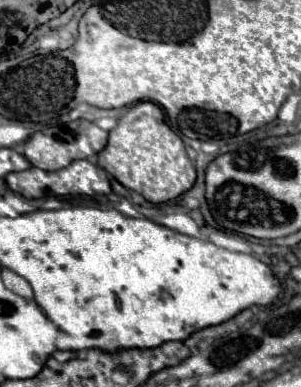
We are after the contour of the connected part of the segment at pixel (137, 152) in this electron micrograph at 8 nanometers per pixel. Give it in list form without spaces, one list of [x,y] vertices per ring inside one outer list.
[[[138,102],[118,120],[118,126],[108,136],[106,148],[98,154],[98,164],[122,186],[136,190],[154,204],[178,198],[196,180],[196,168],[186,156],[184,142],[168,128],[162,110],[154,102]]]

